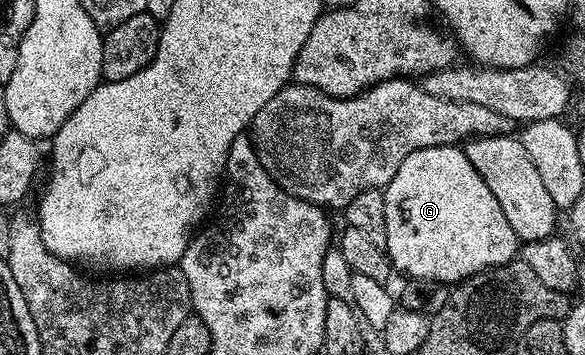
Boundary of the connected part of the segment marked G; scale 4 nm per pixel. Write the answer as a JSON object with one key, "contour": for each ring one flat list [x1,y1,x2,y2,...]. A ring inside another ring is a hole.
{"contour":[[459,145,435,146,434,148,422,148,418,152,410,152,406,160,394,172,394,180,383,187,384,199,386,200,386,244,384,249,388,255,388,260,392,264,393,271,404,273,408,278,429,278,435,282,445,284,459,284,472,277,473,274,480,274,483,270,493,270,495,266,504,266,513,261,518,254,518,239,514,228,510,228,510,223,506,221,506,216,502,208,498,208,498,200,494,200,494,192,486,188,486,180,478,176,474,164,464,155,463,149]]}

